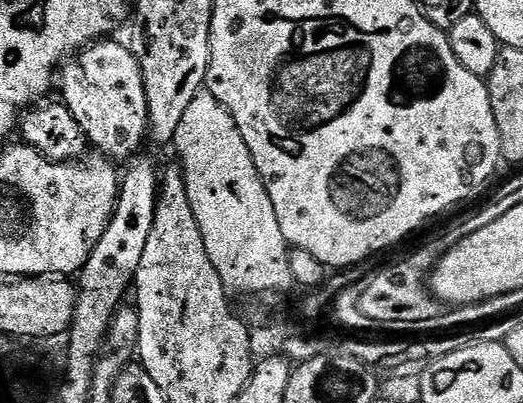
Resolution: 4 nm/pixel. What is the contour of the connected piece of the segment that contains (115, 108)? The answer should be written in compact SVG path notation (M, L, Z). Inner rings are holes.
M115 40L93 42L66 59L57 74L57 90L63 93L61 102L98 153L110 160L131 160L142 151L139 149L149 138L149 104L143 73L130 45L111 41Z

